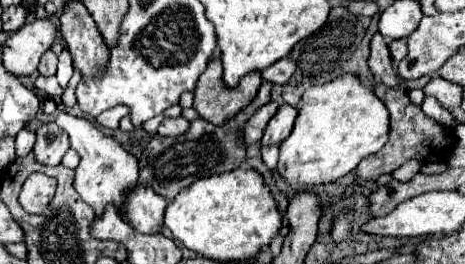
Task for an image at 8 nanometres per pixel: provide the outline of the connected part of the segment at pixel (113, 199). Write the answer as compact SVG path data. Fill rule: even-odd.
M61 111L57 115L55 123L69 133L69 145L81 157L81 161L75 169L75 179L73 179L73 187L79 193L79 197L87 205L93 207L95 217L101 217L101 213L105 211L107 205L115 205L119 209L119 213L125 215L123 213L125 193L129 193L129 189L133 189L133 185L137 185L137 175L139 175L137 159L129 151L125 151L113 137L105 137L95 125L91 125L89 119L75 117L67 111Z

